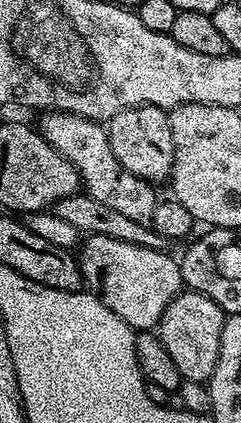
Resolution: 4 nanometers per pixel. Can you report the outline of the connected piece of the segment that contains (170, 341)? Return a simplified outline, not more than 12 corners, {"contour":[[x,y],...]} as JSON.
{"contour":[[181,290],[158,335],[185,381],[203,385],[218,362],[225,312]]}

